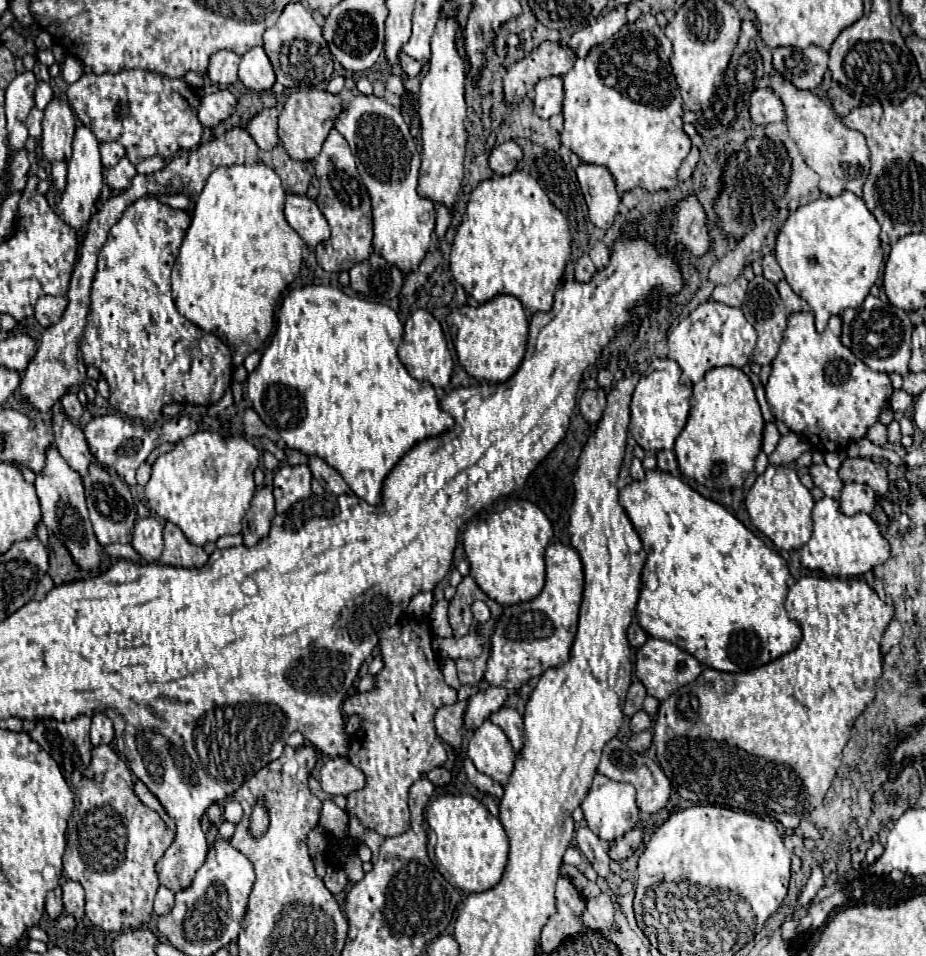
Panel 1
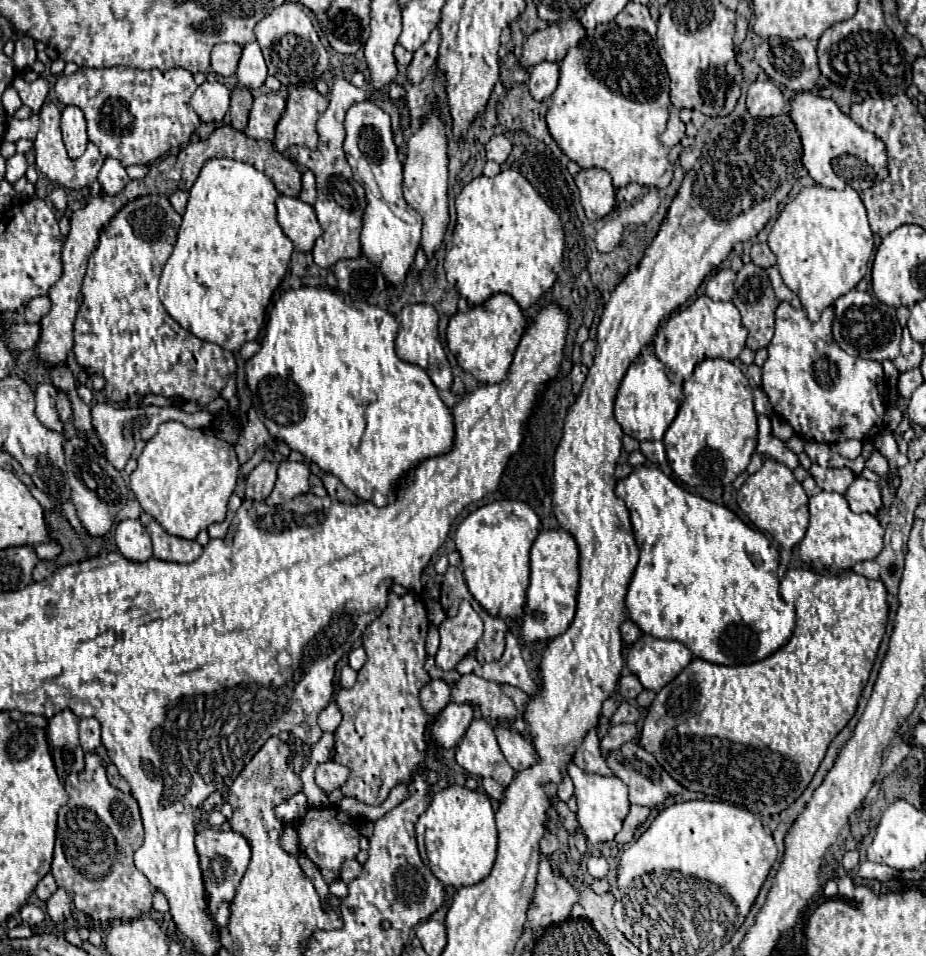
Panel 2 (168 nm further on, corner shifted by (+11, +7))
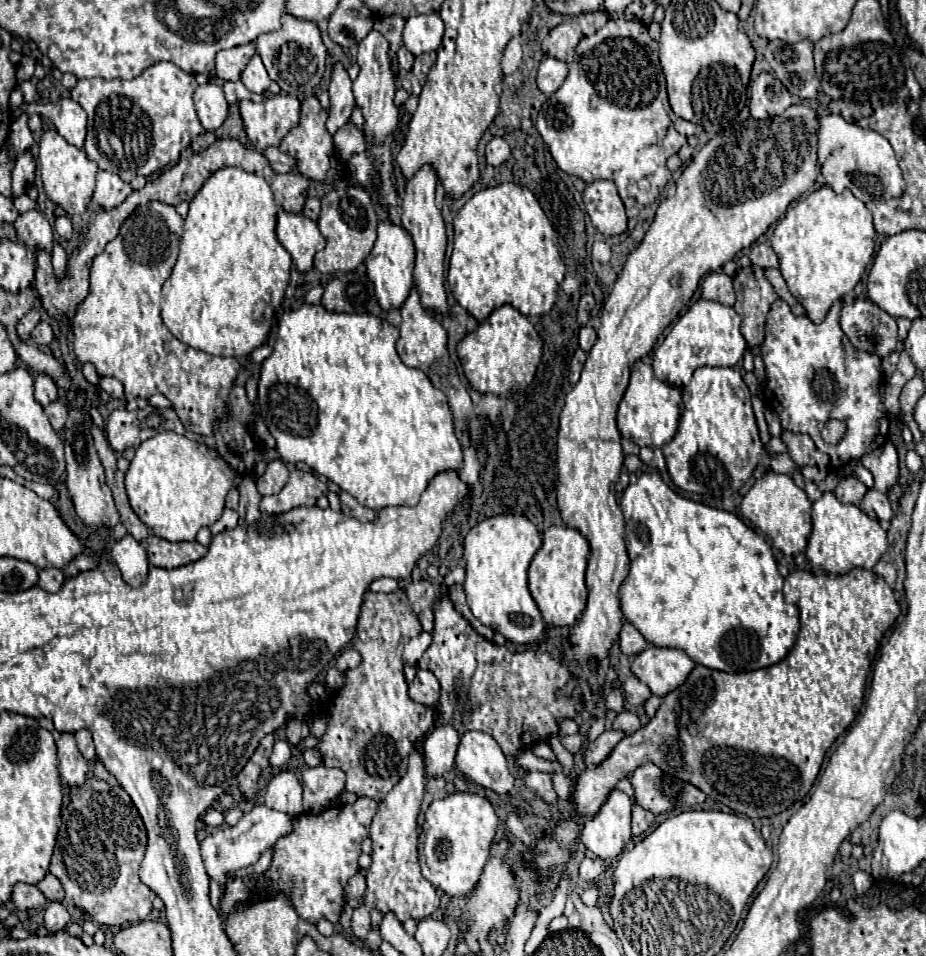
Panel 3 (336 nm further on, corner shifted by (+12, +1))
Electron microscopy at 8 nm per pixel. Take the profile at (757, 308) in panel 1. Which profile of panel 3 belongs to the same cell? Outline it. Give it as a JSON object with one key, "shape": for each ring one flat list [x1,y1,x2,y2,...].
{"shape":[[740,268,734,276,736,302,734,310,742,316,742,334,750,348,764,342,764,322,770,306,778,298,772,284,764,276,764,268]]}

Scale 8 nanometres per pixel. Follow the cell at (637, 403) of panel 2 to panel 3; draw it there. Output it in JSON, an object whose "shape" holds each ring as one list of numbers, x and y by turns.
{"shape":[[638,360,632,366,630,384,618,408,618,430,622,432,622,438,628,438,638,446,662,448,674,438,682,409,682,390,672,384,656,380,652,366]]}

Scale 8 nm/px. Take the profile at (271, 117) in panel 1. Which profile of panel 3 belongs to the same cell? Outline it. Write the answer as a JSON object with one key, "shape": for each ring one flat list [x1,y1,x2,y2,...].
{"shape":[[278,94,268,98,266,102,252,102,252,100,240,100,238,102,240,108,240,116,242,116,242,124,246,130,248,140,254,144,254,148,258,148,260,152,268,146,280,146,282,138,300,122,300,100,292,98,288,94]]}

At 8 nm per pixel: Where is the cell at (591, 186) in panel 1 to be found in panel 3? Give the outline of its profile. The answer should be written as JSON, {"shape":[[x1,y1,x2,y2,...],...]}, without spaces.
{"shape":[[596,180,584,190,584,204,592,224,604,236,616,236,626,232,626,210,618,196,614,182]]}

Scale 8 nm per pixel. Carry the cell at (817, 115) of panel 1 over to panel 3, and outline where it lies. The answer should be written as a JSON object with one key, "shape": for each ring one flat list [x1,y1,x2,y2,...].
{"shape":[[828,114,820,118,818,156,822,168,820,172,826,178,826,184,832,186,836,194,848,188,856,198,868,204,872,200,898,198,906,190,906,182,890,142,874,130,864,130,858,124,846,122,842,116]]}

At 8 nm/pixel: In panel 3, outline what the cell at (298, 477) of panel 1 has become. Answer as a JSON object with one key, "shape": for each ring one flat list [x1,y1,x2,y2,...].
{"shape":[[294,470,288,484,272,496,264,496,260,502,262,514,282,514,296,506,314,506,320,496,328,494,328,486,312,472]]}

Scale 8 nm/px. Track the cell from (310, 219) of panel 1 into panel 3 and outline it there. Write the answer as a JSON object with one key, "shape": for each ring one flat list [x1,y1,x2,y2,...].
{"shape":[[282,208,278,210,276,234,280,244,290,252,298,272,308,272,312,268,314,254,326,244,316,222,304,214,290,214]]}

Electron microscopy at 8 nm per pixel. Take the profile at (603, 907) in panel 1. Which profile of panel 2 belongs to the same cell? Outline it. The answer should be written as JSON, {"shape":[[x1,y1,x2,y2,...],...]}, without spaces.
{"shape":[[541,856,535,898,529,906,525,928,531,926,545,928,549,924,559,924,567,916,571,916,571,908,579,902,581,902,579,892,565,878,555,876,547,858]]}

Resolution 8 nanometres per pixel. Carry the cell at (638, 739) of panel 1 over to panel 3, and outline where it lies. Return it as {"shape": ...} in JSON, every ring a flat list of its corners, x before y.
{"shape":[[606,730,604,734,600,734,594,742,590,742,588,744,588,748,586,748,586,752,582,752,582,760,586,758,586,762,590,762,590,764,600,764,610,752,612,752,612,748,624,738,626,734,624,732,616,732,616,730]]}

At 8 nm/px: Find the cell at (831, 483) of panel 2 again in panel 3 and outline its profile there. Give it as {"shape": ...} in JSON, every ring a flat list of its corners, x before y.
{"shape":[[844,478,834,490,834,494,840,502,854,504,854,506,860,506,860,498,864,498,866,492,868,492,868,488,856,478]]}

